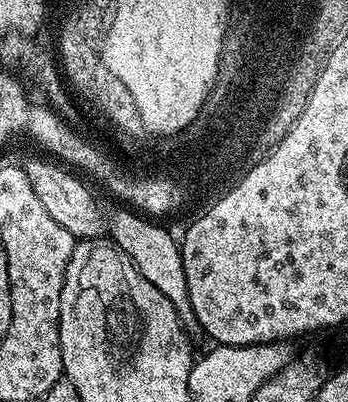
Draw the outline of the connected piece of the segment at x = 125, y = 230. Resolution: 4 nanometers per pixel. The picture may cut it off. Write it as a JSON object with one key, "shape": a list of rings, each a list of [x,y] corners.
{"shape":[[[123,209],[127,211],[115,211],[106,216],[105,227],[109,232],[110,242],[116,247],[120,247],[124,253],[133,261],[133,265],[141,273],[141,277],[145,277],[145,281],[149,281],[157,289],[161,289],[161,293],[165,293],[165,297],[169,297],[169,301],[177,309],[179,318],[184,324],[191,325],[195,323],[195,315],[191,312],[191,303],[189,302],[189,293],[187,292],[187,282],[185,281],[185,269],[183,268],[183,252],[181,243],[178,238],[175,239],[162,227],[162,222],[156,221],[151,217],[144,217],[142,214],[136,213],[131,209]]]}

